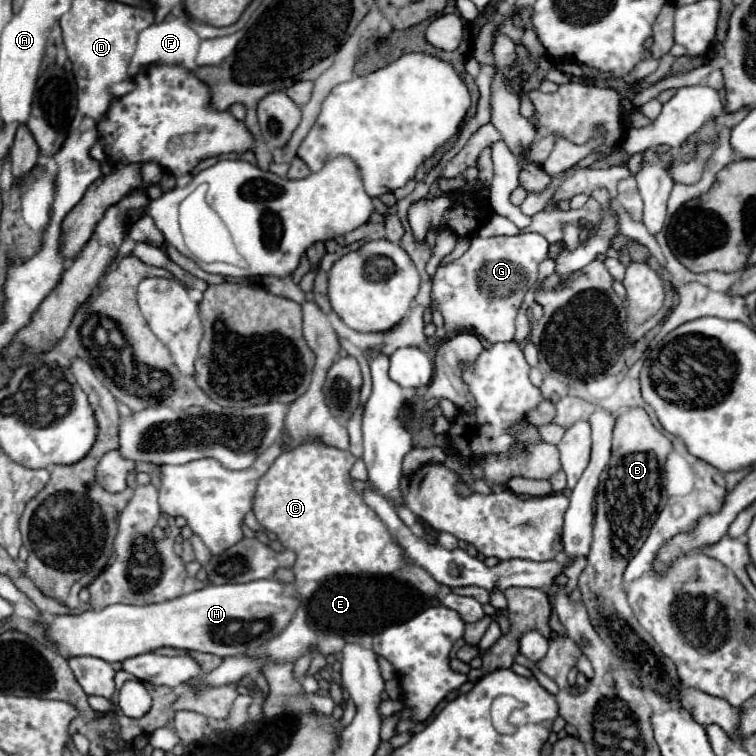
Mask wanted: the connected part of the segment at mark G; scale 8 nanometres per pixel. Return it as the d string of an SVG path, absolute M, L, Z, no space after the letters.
M518 234L518 236L492 236L492 238L472 238L470 248L458 258L448 264L438 266L432 278L432 302L430 310L440 310L444 316L444 326L448 336L470 330L486 340L494 342L508 342L514 338L514 320L518 308L524 300L526 290L536 282L538 264L548 258L548 242L540 234Z

